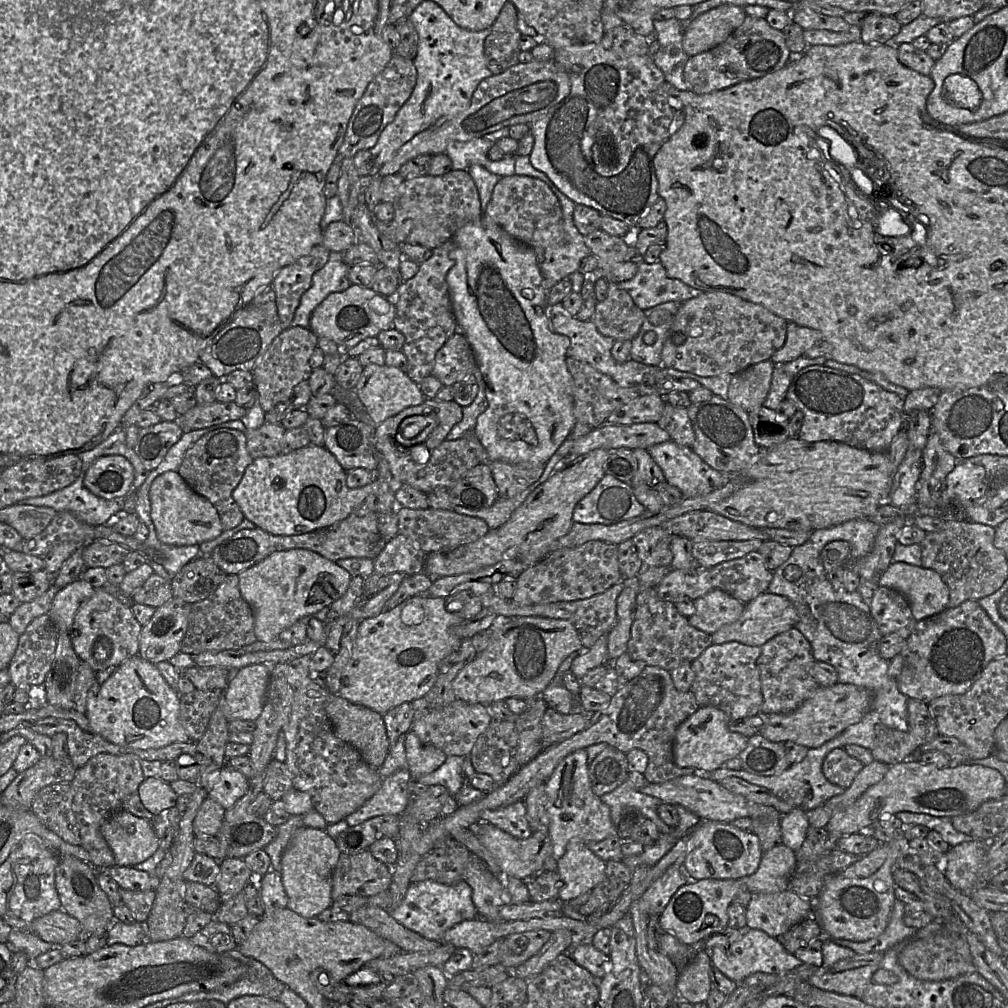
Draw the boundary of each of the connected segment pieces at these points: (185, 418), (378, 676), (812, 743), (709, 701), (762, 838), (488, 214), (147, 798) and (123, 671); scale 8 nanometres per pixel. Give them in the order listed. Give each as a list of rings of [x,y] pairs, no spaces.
[[[215,401],[206,405],[195,405],[179,416],[178,421],[184,431],[192,431],[241,419],[246,410],[245,407],[237,405],[235,401],[229,403]]]
[[[413,596],[395,608],[384,609],[377,616],[362,620],[351,646],[350,657],[342,670],[337,694],[381,715],[402,703],[424,698],[436,682],[440,662],[452,652],[459,651],[462,639],[455,633],[455,628],[462,621],[467,620],[447,611],[446,598],[424,596]]]
[[[836,683],[818,688],[794,711],[786,714],[766,715],[759,734],[772,742],[793,741],[809,748],[817,748],[858,723],[871,705],[870,692],[853,684]]]
[[[739,642],[712,644],[691,662],[694,680],[690,691],[700,707],[713,706],[723,711],[730,720],[761,713],[763,703],[757,658],[761,647]]]
[[[759,804],[754,808],[754,816],[750,818],[751,832],[758,837],[763,853],[783,844],[781,817],[780,812],[772,806]]]
[[[504,176],[495,185],[482,219],[503,228],[508,234],[532,247],[546,249],[563,240],[563,213],[559,199],[542,180],[530,176]]]
[[[160,777],[145,778],[138,788],[138,794],[143,806],[155,816],[176,807],[177,794]]]
[[[138,654],[127,658],[100,686],[96,696],[88,700],[86,717],[91,729],[107,741],[123,747],[147,750],[162,748],[172,743],[187,743],[190,739],[179,720],[179,693],[174,691],[155,664]]]

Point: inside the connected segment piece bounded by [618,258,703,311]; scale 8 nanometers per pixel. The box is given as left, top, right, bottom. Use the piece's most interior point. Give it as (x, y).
(651, 286)

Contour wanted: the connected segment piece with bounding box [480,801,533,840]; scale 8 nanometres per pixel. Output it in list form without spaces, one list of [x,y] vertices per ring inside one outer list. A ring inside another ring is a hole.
[[[523,801],[507,807],[488,810],[481,814],[480,822],[491,823],[517,839],[528,839],[533,835],[527,820],[527,808]]]

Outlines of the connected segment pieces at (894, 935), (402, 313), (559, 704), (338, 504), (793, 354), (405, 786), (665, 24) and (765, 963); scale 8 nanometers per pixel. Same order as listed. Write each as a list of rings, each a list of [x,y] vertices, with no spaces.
[[[897,899],[895,900],[888,925],[879,936],[863,942],[835,939],[835,943],[852,949],[856,954],[866,954],[870,952],[884,953],[889,948],[913,936],[918,930],[904,923],[904,905],[903,902]]]
[[[451,239],[434,248],[430,258],[419,265],[416,275],[399,284],[394,296],[396,313],[393,327],[405,337],[402,352],[407,358],[406,374],[417,384],[431,374],[436,352],[455,333],[457,326],[446,282],[447,273],[454,265],[454,261],[449,257],[453,248],[454,242]]]
[[[568,659],[561,663],[553,681],[541,694],[541,698],[549,708],[565,715],[582,711],[578,698],[574,697],[562,684],[562,677],[566,672],[571,671],[573,661],[574,659]]]
[[[309,444],[289,454],[254,459],[245,469],[241,481],[232,492],[232,497],[241,509],[244,518],[254,523],[256,527],[272,535],[291,536],[324,529],[345,519],[360,507],[366,497],[377,490],[377,487],[376,471],[374,479],[369,484],[358,488],[348,487],[346,471],[334,455],[324,446]]]
[[[787,322],[785,344],[771,356],[770,360],[774,364],[788,363],[802,356],[821,340],[823,340],[823,334],[819,330]]]
[[[401,769],[383,779],[379,791],[357,811],[345,818],[350,827],[382,815],[400,816],[410,802],[410,773]]]
[[[676,18],[654,20],[654,34],[660,44],[653,57],[667,82],[679,91],[689,90],[684,79],[684,67],[689,56],[683,50],[684,29]]]
[[[746,929],[741,939],[727,947],[716,947],[710,951],[712,964],[729,979],[741,985],[751,974],[762,972],[766,974],[783,975],[803,963],[789,953],[776,939],[762,930]]]

